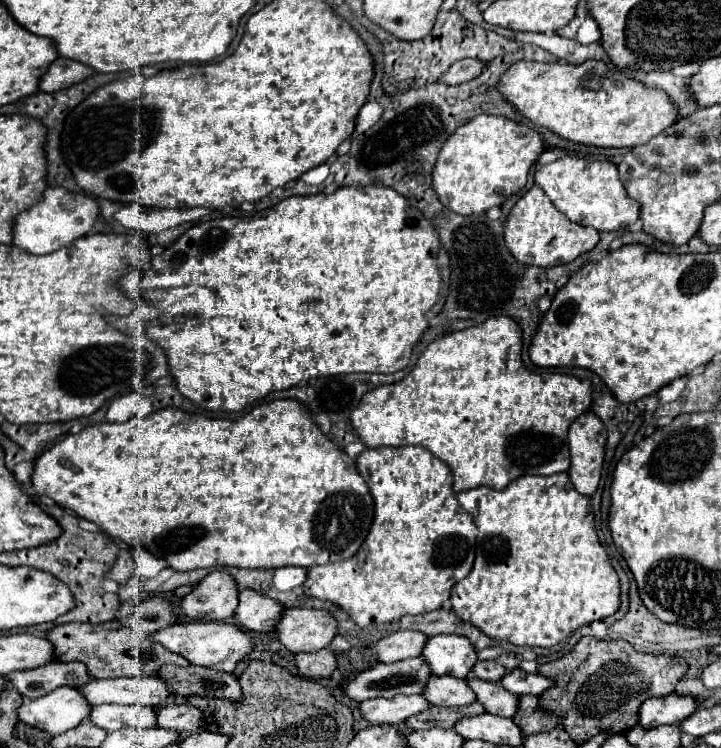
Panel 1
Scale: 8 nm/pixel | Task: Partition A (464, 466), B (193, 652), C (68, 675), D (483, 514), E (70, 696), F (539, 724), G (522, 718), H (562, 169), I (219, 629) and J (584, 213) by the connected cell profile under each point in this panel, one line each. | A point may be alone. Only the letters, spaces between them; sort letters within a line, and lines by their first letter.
A
B I
C
D
E
F G
H J

